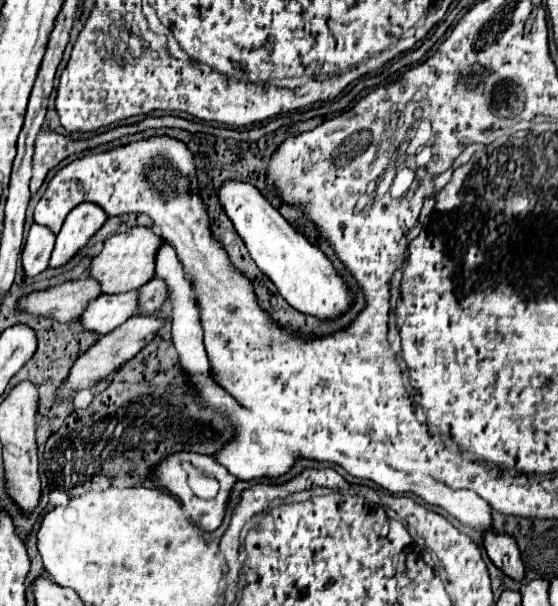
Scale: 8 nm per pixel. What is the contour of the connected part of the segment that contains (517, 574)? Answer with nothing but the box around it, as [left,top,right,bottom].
[484,531,526,581]

